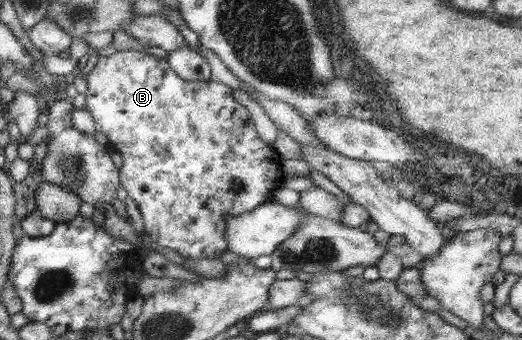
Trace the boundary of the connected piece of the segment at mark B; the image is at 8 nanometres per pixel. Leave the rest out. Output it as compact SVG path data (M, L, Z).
M126 50L114 51L106 56L100 55L92 71L87 74L87 88L85 92L86 109L94 119L95 130L102 132L110 142L116 152L121 156L122 165L119 168L119 184L127 192L138 207L143 218L142 226L144 234L149 243L154 246L171 248L182 256L182 258L216 259L227 249L224 230L226 228L225 219L230 216L250 212L256 206L266 202L276 188L280 188L282 182L282 161L272 146L268 146L256 132L254 123L249 117L248 111L241 103L236 102L232 90L221 83L209 81L184 81L170 69L165 57L156 57L145 51Z

